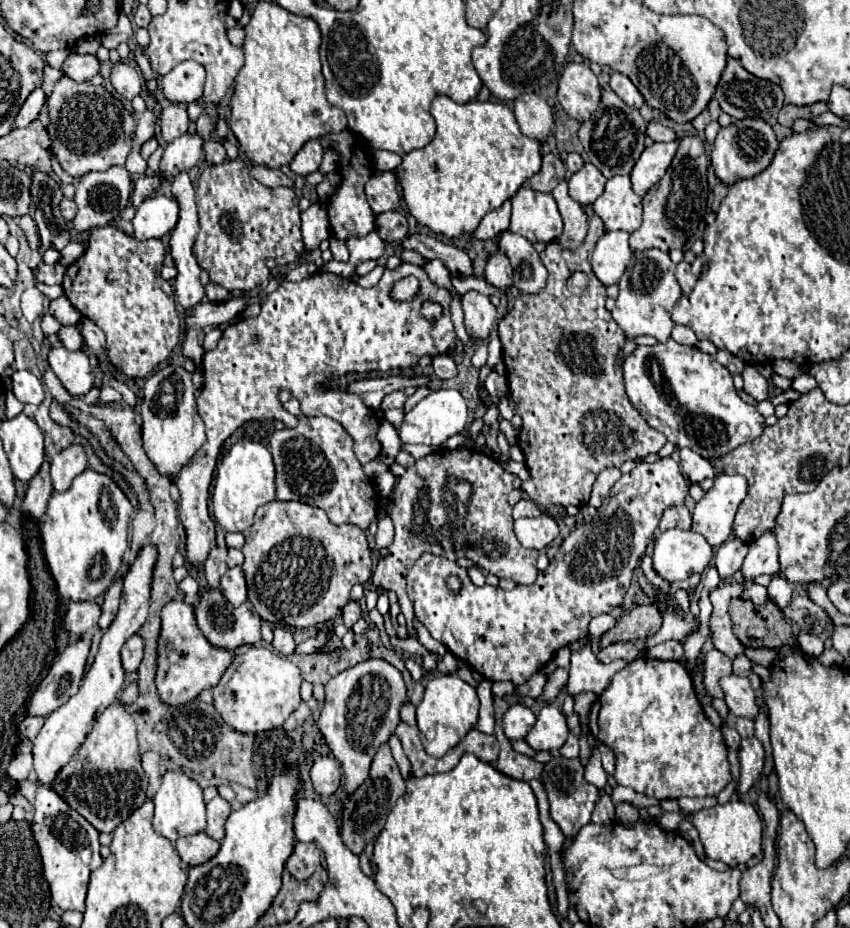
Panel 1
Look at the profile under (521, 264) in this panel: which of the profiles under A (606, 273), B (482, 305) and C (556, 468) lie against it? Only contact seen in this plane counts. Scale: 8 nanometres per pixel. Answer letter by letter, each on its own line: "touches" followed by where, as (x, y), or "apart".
A: apart
B: apart
C: touches (546, 279)

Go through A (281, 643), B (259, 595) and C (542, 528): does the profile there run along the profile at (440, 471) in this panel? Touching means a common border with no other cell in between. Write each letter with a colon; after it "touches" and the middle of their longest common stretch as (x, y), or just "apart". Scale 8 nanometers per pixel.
A: apart
B: touches (372, 571)
C: touches (519, 540)

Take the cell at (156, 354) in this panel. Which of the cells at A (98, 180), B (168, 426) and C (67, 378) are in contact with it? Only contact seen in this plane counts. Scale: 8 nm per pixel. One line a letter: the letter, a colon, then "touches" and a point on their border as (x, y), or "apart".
A: touches (99, 226)
B: touches (155, 370)
C: apart

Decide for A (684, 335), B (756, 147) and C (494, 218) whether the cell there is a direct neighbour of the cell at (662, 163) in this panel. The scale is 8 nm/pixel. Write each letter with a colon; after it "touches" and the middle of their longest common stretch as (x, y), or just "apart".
A: apart
B: apart
C: apart

